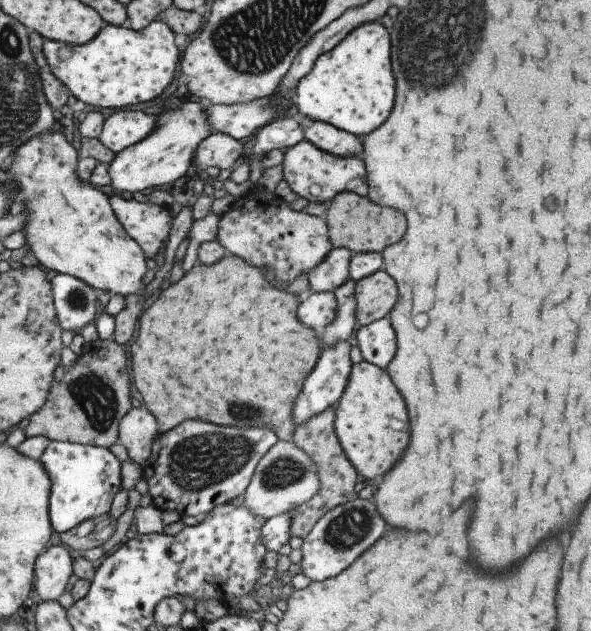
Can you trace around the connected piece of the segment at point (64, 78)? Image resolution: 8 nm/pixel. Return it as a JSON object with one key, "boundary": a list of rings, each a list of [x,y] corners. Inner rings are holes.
{"boundary":[[[153,21],[146,28],[138,31],[129,29],[127,25],[104,24],[103,30],[100,30],[100,33],[86,44],[70,46],[46,39],[42,50],[52,74],[76,99],[96,108],[120,109],[154,100],[170,86],[176,74],[176,67],[181,60],[175,37],[173,31],[161,21]]]}

